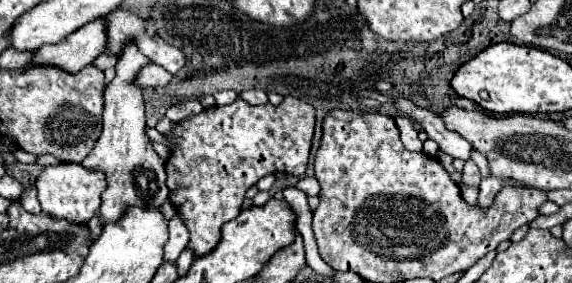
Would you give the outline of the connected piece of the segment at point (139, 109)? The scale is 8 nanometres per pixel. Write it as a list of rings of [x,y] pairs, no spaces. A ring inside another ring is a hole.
[[[131,40],[123,46],[117,60],[117,76],[105,88],[105,110],[103,110],[103,132],[95,142],[91,154],[81,162],[87,168],[101,170],[107,176],[107,190],[103,192],[101,220],[103,224],[113,222],[121,216],[123,206],[161,206],[169,198],[169,188],[165,184],[165,162],[153,150],[149,136],[145,134],[145,100],[143,88],[137,84],[137,74],[141,68],[149,66],[151,60],[141,54],[137,44]]]

